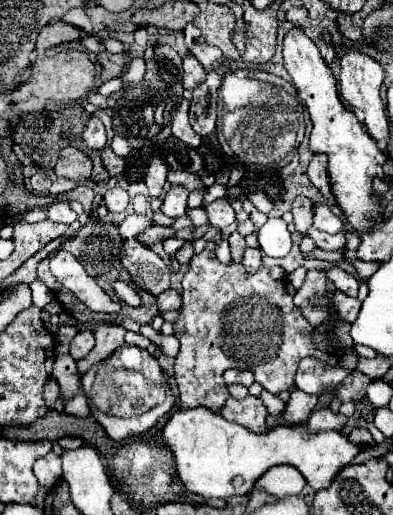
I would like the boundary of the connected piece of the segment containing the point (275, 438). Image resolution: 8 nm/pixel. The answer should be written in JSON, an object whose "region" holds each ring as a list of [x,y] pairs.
{"region":[[[206,407],[190,411],[176,411],[164,427],[164,445],[174,455],[176,475],[188,491],[198,493],[206,499],[228,499],[234,495],[246,495],[254,483],[276,465],[296,467],[306,483],[316,491],[330,485],[338,469],[348,465],[352,457],[362,449],[352,443],[340,431],[310,433],[306,425],[276,427],[262,435],[248,431],[246,427],[226,421],[220,413]]]}

